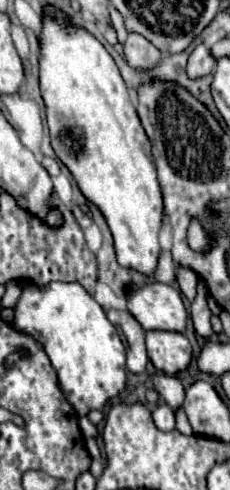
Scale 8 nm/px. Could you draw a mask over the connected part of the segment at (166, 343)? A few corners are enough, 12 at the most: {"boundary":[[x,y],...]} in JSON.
{"boundary":[[146,331],[156,371],[176,375],[192,361],[182,333]]}

